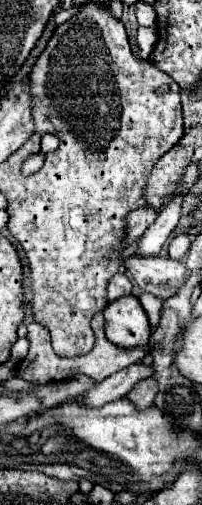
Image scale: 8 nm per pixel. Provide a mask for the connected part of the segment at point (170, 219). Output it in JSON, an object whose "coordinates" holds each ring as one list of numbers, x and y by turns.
{"coordinates":[[178,195,178,199,174,199,174,203,170,203,170,207,166,207,166,211,162,211,162,215,158,215,158,219,146,229,134,255,142,255,142,257,160,255,162,245,178,225,180,207,182,207,182,195]]}

